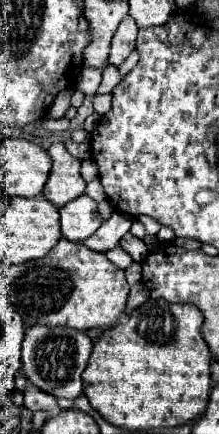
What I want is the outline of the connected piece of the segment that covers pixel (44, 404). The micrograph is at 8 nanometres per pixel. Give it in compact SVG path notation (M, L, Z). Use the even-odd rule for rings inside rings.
M26 383L24 407L30 411L46 411L50 417L58 415L58 411L60 411L54 397L50 397L48 393L42 393L40 389L34 389L34 385L30 385L30 383Z

